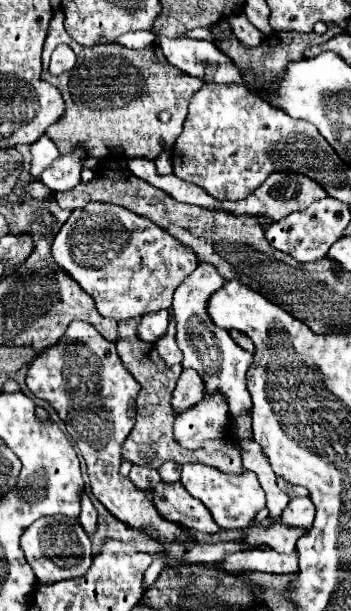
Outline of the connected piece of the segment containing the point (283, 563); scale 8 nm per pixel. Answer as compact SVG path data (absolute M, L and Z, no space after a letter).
M245 550L225 556L223 568L227 572L259 570L271 574L295 574L299 570L299 556L297 552L281 554L275 550Z

